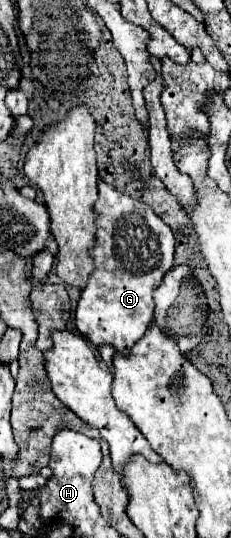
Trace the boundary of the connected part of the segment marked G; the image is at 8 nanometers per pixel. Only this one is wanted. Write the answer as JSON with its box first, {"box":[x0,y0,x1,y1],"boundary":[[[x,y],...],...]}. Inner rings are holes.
{"box":[75,183,175,355],"boundary":[[[99,183],[99,199],[95,203],[95,247],[91,249],[95,259],[95,271],[91,273],[85,289],[81,289],[79,305],[75,311],[77,331],[89,339],[95,347],[113,345],[117,353],[129,355],[129,349],[145,335],[153,321],[155,301],[153,291],[161,285],[165,273],[173,269],[175,257],[175,237],[173,231],[161,221],[161,217],[149,209],[149,205],[121,195],[113,187]]]}

